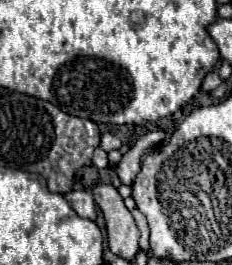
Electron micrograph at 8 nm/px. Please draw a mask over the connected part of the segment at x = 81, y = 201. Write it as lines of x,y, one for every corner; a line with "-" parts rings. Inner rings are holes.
80,188
80,190
70,190
66,194
66,200
70,202
70,206
78,212
78,216
82,218
90,218
90,220
96,220
96,204
94,204
94,198
88,190

